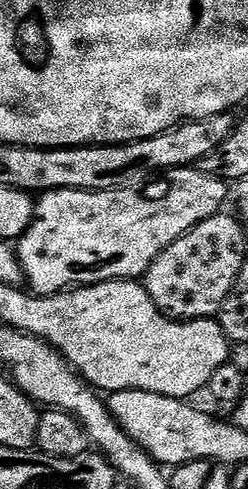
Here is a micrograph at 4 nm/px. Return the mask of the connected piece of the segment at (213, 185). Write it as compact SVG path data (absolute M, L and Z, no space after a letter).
M198 166L175 167L171 171L158 172L140 187L120 185L114 191L61 189L42 192L35 204L35 216L29 229L17 240L26 286L36 296L42 297L59 295L62 291L92 283L107 283L110 279L138 280L149 265L153 265L157 256L177 241L177 237L201 221L220 214L227 195L229 199L228 180L207 175Z

